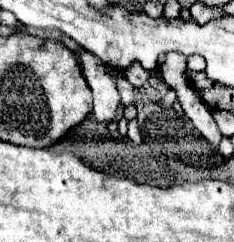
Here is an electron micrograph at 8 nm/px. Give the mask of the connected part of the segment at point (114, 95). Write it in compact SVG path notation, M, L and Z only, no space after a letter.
M89 51L79 53L83 75L93 91L93 117L97 121L113 121L117 109L121 105L121 97L115 85L115 79L109 75L109 65L103 63L99 57L91 55Z

